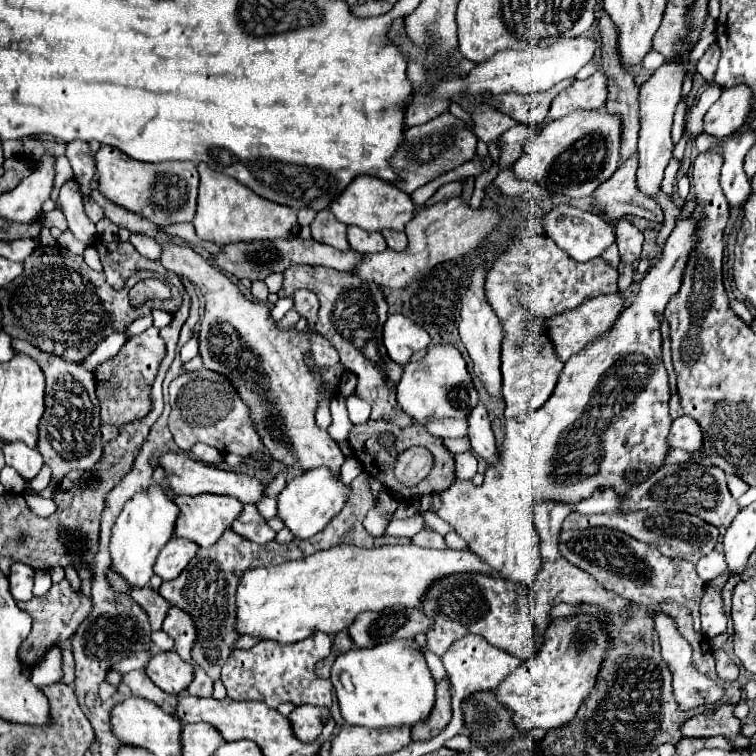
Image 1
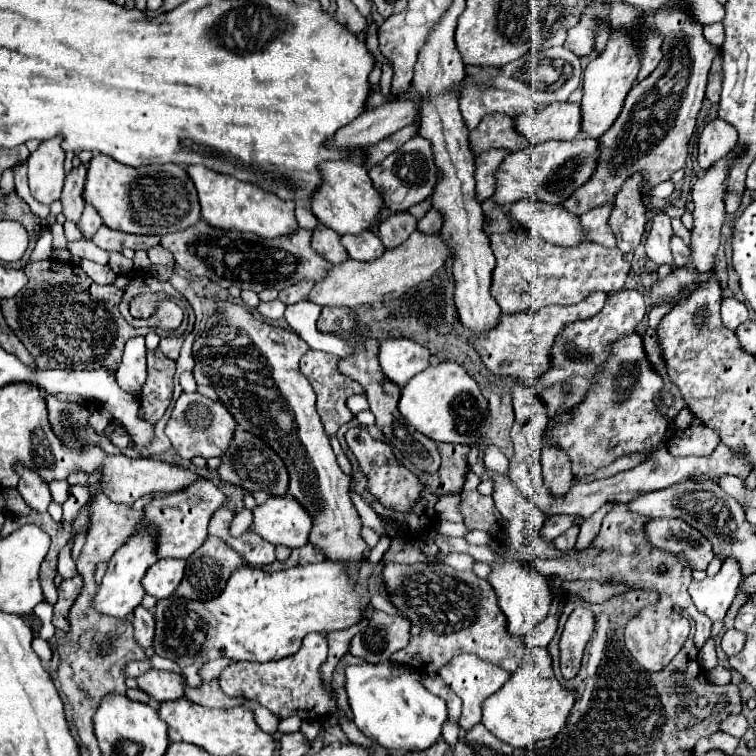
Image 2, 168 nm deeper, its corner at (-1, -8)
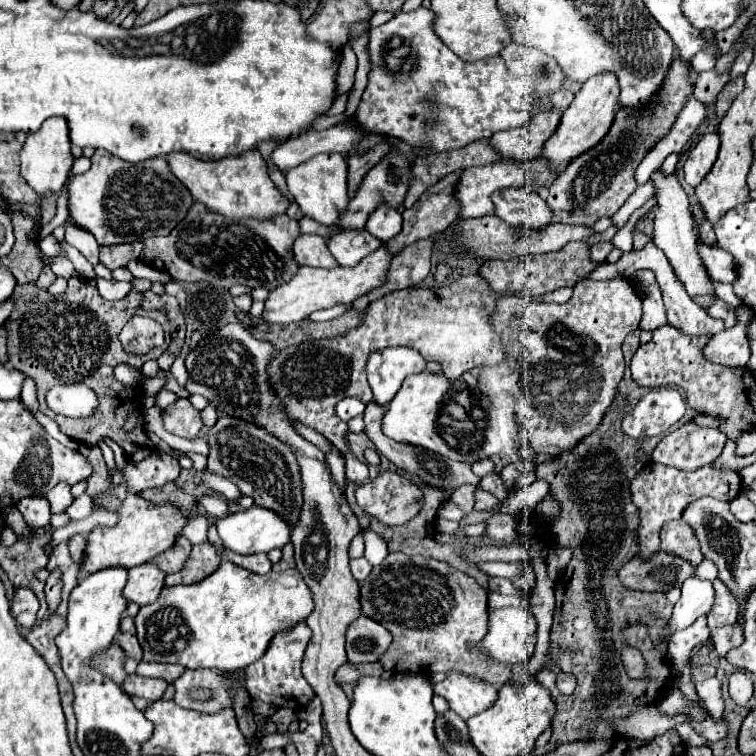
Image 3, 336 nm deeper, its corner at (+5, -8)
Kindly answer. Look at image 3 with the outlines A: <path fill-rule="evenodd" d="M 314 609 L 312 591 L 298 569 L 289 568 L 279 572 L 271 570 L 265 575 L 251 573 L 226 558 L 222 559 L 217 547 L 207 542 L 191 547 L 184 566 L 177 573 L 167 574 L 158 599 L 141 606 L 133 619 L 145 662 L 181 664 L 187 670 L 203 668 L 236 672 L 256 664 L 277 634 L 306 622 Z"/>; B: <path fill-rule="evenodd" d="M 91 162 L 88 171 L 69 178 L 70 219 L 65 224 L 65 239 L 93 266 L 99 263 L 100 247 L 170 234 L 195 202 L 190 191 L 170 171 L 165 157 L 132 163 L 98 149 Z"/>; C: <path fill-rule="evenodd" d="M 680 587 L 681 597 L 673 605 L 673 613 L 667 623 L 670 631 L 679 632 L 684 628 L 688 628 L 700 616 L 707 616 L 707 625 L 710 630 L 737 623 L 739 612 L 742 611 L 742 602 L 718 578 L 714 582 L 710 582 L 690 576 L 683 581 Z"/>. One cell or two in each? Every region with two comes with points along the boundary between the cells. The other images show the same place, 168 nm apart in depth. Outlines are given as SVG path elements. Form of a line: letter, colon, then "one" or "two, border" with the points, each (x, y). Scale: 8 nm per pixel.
A: two, border (222, 559), (212, 572), (198, 582), (187, 585), (165, 586)
B: two, border (69, 220), (85, 228), (100, 246)
C: two, border (713, 582), (712, 585), (715, 590), (714, 603), (707, 615)

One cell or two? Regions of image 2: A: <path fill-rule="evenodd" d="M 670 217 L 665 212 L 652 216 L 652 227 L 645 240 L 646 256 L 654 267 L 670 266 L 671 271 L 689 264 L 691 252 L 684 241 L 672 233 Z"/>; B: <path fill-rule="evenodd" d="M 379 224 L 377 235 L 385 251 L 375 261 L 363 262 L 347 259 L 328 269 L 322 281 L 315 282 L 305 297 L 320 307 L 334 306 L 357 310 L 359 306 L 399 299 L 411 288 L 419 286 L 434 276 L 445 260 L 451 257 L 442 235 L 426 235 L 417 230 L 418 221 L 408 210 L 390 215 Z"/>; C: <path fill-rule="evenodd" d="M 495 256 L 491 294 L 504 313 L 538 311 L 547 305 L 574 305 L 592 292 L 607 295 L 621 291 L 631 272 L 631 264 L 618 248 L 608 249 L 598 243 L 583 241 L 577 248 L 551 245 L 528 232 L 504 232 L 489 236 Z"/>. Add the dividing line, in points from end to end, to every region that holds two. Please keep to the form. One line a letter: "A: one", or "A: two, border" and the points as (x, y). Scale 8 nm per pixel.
A: two, border (673, 234), (669, 242), (669, 250), (673, 263), (677, 267)
B: two, border (417, 230), (414, 230), (400, 244), (385, 249)
C: one

